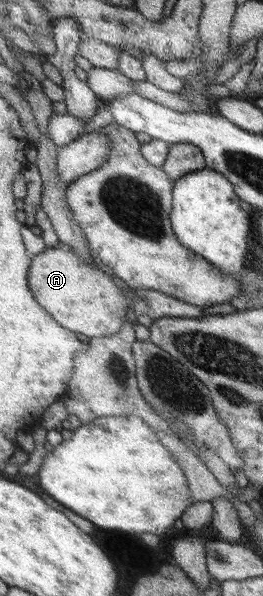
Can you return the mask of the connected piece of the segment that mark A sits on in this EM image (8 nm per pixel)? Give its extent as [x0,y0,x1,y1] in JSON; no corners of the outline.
[30,242,133,339]

